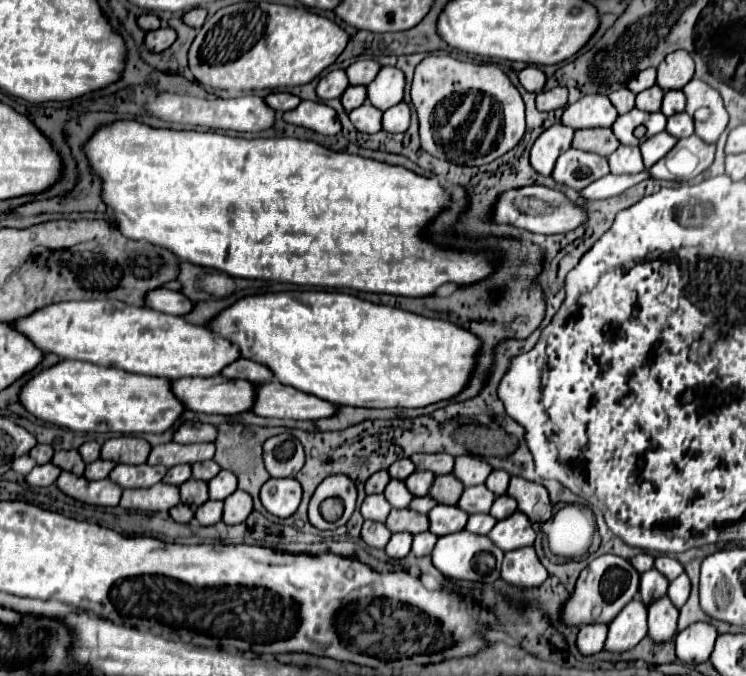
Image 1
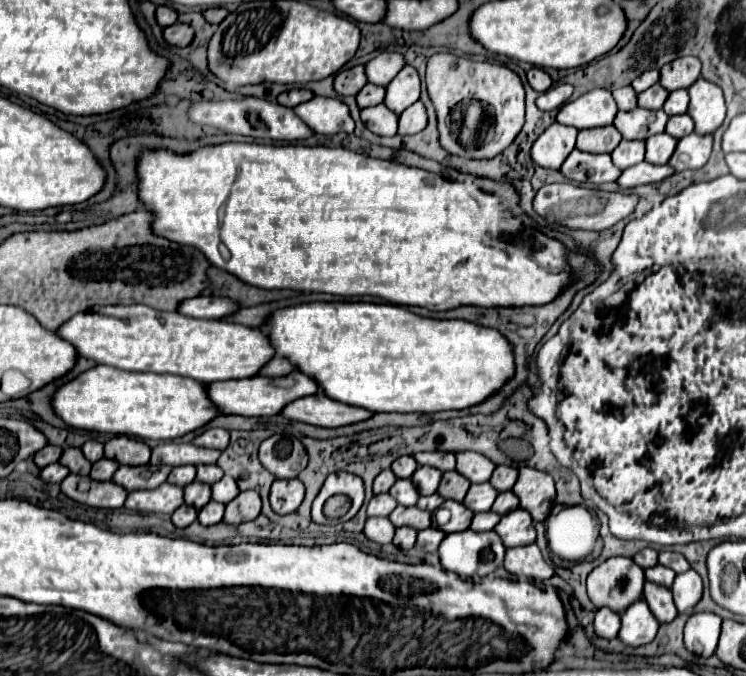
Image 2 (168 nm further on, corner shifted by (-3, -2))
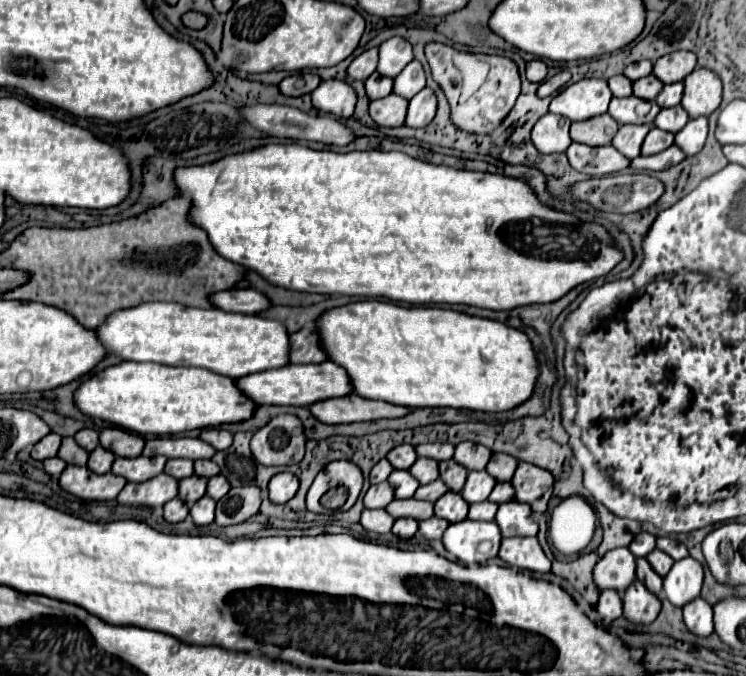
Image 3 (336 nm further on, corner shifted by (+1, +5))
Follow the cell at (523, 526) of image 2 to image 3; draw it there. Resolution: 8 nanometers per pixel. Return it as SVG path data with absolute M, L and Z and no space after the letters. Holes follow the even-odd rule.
M515 500L499 504L495 522L497 522L503 538L535 536L537 534L537 524L531 518L529 504L521 504L521 502L515 502Z

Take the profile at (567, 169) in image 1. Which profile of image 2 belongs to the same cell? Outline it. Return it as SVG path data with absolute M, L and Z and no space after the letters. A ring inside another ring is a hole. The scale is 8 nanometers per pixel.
M573 149L571 155L565 159L565 163L561 165L561 173L571 181L601 185L601 183L617 181L617 175L621 175L621 169L613 165L609 153L595 155L595 153Z

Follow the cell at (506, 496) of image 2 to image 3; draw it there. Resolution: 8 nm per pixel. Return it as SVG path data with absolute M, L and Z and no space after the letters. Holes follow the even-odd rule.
M497 482L493 492L489 494L489 500L495 504L501 504L501 502L511 502L513 496L515 496L515 492L513 492L513 486L509 482Z

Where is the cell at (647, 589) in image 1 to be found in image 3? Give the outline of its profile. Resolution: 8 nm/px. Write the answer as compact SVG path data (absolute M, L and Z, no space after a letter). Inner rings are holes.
M653 550L653 552L647 556L647 562L651 564L651 568L653 568L659 576L667 576L667 572L669 572L671 566L673 566L673 560L671 560L665 552L661 552L661 550Z

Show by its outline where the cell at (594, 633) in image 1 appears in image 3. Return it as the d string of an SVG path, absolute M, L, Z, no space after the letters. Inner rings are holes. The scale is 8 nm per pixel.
M601 592L597 602L597 612L603 620L611 622L621 616L621 598L617 592Z

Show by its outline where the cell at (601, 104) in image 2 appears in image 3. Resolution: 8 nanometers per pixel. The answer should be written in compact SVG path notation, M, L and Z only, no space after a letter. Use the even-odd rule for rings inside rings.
M587 78L567 86L551 100L549 112L567 116L571 122L581 122L607 112L613 94L605 80Z

